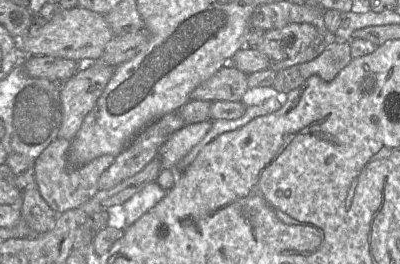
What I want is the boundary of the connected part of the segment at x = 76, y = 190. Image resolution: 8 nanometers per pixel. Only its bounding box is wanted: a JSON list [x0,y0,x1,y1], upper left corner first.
[34,137,115,214]

